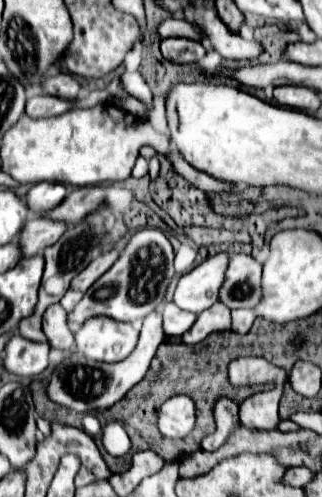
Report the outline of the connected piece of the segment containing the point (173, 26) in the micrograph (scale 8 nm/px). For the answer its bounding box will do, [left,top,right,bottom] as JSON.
[157,18,199,40]

